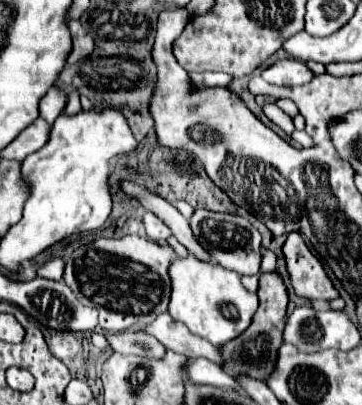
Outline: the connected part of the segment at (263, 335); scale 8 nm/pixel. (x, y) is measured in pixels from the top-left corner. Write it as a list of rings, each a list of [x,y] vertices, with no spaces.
[[[269,271],[269,273],[261,273],[259,275],[259,309],[253,315],[251,325],[245,329],[245,333],[241,333],[235,341],[229,341],[227,345],[221,347],[223,357],[225,357],[225,369],[229,375],[237,375],[237,373],[249,373],[251,377],[257,377],[261,381],[265,381],[265,377],[269,377],[269,373],[275,367],[275,359],[277,359],[277,351],[283,343],[281,333],[285,327],[285,313],[287,313],[287,287],[283,283],[283,277],[277,271]]]

